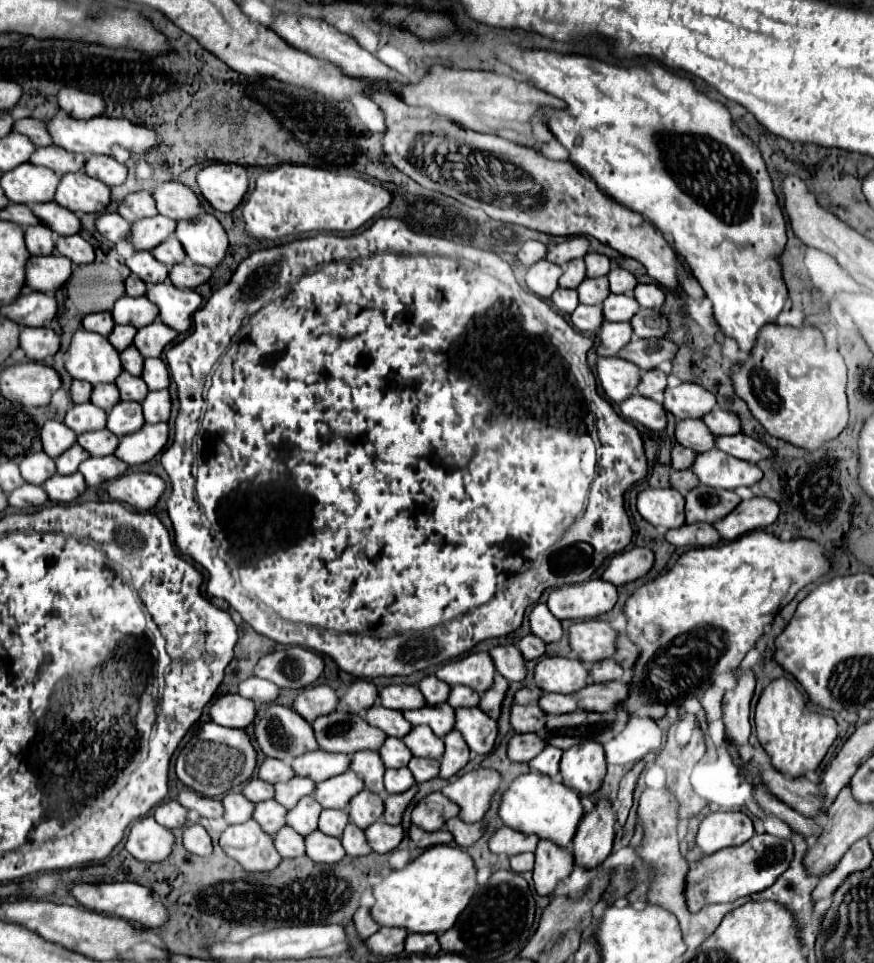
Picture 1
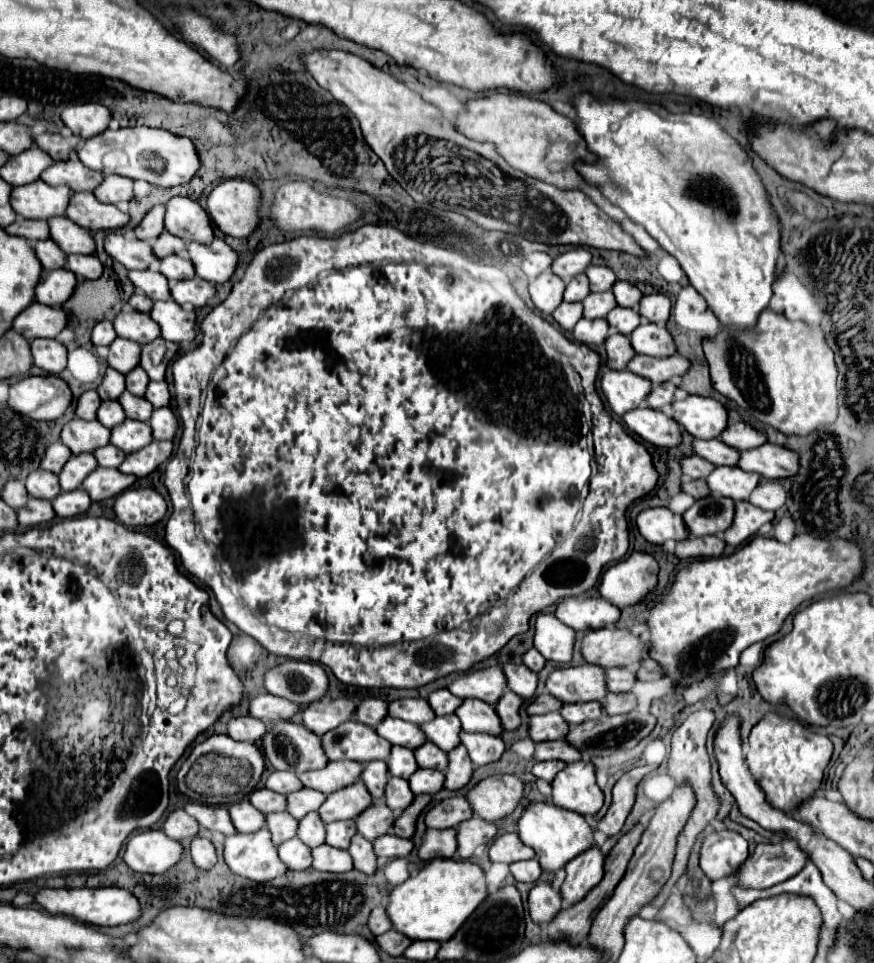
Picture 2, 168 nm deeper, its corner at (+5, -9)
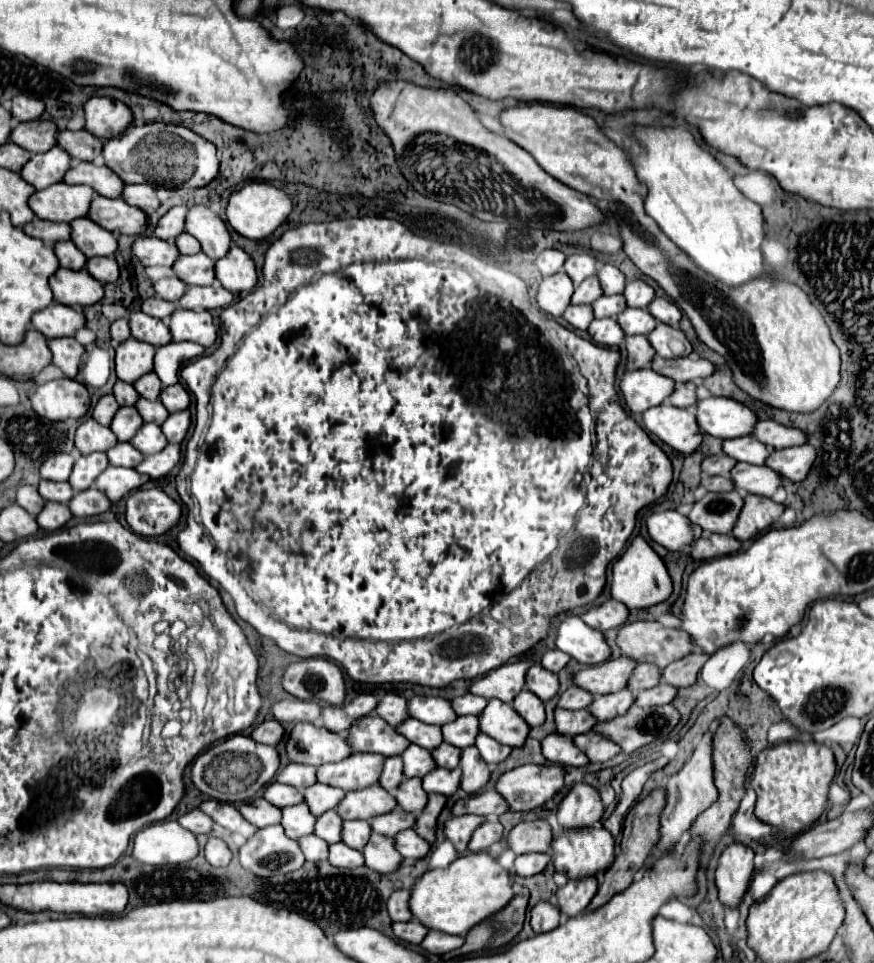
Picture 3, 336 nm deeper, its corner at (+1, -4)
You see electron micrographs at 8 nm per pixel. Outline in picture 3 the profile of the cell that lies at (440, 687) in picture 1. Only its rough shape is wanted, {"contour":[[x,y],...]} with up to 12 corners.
{"contour":[[466,693],[450,703],[458,715],[476,715],[484,697]]}

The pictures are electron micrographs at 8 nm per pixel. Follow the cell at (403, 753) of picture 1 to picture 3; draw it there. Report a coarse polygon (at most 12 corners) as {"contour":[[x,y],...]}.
{"contour":[[414,743],[402,753],[404,777],[436,767],[430,751]]}

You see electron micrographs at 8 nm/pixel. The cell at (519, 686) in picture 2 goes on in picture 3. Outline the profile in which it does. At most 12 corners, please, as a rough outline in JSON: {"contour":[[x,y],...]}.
{"contour":[[542,665],[526,673],[526,689],[548,701],[558,677]]}

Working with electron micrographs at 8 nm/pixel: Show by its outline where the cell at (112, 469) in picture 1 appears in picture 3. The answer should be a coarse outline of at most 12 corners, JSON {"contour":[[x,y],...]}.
{"contour":[[108,465],[94,487],[118,501],[142,487],[148,475]]}

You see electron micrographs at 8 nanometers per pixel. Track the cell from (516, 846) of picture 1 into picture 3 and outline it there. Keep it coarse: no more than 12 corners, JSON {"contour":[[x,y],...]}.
{"contour":[[522,821],[506,837],[516,855],[546,853],[550,825]]}

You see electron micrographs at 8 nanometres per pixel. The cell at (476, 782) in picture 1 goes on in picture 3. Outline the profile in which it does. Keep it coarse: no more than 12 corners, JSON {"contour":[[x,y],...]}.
{"contour":[[522,765],[500,775],[510,811],[554,797],[562,767]]}

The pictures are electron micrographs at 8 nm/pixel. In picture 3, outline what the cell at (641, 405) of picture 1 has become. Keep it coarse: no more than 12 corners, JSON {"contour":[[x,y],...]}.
{"contour":[[668,403],[642,413],[644,427],[680,453],[702,443],[690,409]]}

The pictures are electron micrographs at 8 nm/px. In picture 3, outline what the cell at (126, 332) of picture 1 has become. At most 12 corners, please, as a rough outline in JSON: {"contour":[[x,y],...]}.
{"contour":[[134,337],[116,347],[118,379],[152,371],[152,345]]}

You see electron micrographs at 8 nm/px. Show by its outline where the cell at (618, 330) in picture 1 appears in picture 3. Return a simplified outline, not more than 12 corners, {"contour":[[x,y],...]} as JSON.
{"contour":[[626,335],[626,369],[652,361],[652,345],[644,335]]}

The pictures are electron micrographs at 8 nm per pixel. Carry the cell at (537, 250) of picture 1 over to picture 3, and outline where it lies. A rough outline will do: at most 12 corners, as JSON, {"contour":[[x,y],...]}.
{"contour":[[556,249],[542,251],[534,263],[538,271],[554,275],[566,259]]}

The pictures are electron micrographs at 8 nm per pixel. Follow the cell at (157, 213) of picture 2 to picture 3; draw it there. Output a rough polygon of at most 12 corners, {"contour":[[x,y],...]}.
{"contour":[[186,205],[160,217],[154,235],[164,241],[184,231]]}

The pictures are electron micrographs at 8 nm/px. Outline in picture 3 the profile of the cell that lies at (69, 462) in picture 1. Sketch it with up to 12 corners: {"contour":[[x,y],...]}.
{"contour":[[106,453],[80,455],[68,483],[76,493],[92,487],[108,467]]}

